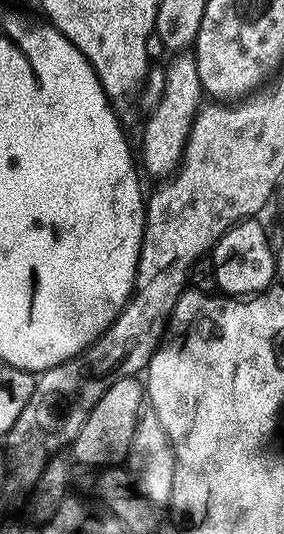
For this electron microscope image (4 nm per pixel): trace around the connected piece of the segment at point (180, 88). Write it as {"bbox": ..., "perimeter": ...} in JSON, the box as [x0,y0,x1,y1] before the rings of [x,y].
{"bbox":[138,55,205,178],"perimeter":[[[173,55],[166,64],[162,98],[151,109],[149,116],[152,117],[144,124],[144,137],[140,140],[140,148],[138,144],[138,160],[145,173],[148,171],[152,176],[160,176],[156,178],[167,178],[179,168],[190,126],[200,111],[205,96],[204,87],[198,78],[195,55]]]}

